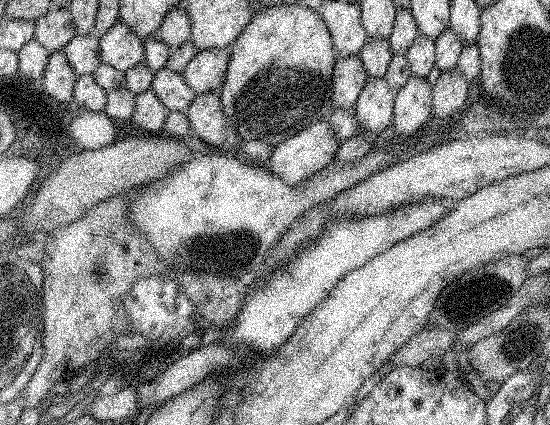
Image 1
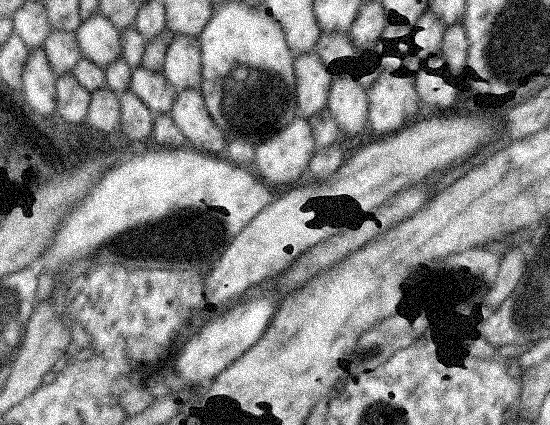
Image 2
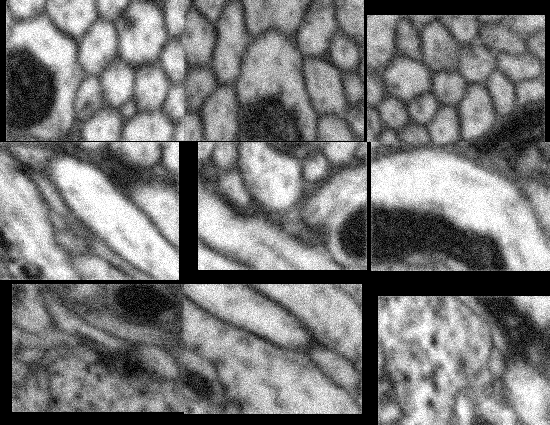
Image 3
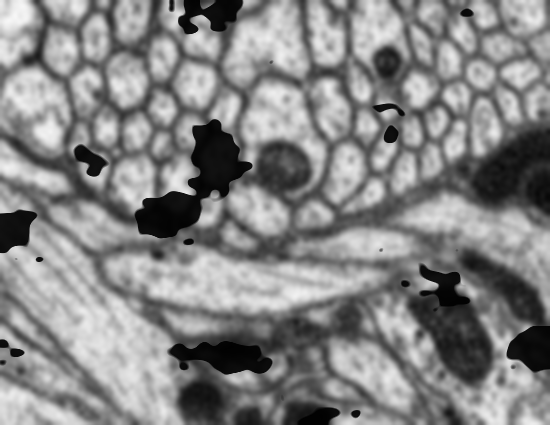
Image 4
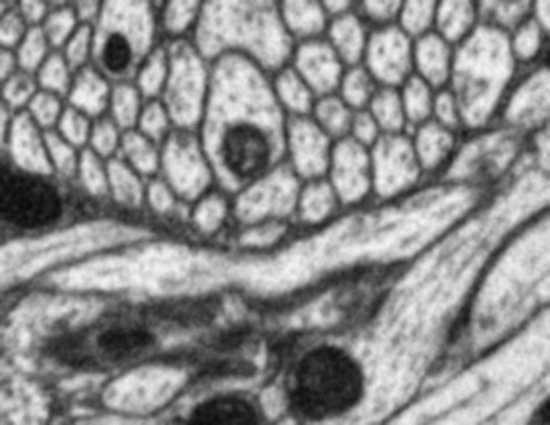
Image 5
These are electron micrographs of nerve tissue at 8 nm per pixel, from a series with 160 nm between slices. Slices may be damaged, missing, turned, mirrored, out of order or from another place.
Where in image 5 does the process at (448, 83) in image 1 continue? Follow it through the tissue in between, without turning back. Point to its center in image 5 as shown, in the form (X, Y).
(433, 144)

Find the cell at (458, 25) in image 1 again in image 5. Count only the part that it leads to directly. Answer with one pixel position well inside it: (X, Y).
(431, 58)

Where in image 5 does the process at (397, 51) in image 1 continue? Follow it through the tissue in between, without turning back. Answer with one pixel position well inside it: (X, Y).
(357, 86)

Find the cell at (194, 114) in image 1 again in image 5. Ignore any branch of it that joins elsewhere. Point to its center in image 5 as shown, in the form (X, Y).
(181, 162)

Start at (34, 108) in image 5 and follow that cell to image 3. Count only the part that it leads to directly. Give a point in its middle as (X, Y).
(450, 86)

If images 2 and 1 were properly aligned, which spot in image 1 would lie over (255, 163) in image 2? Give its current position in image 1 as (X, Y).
(266, 174)

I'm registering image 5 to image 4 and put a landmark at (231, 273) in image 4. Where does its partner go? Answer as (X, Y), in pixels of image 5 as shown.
(285, 256)

